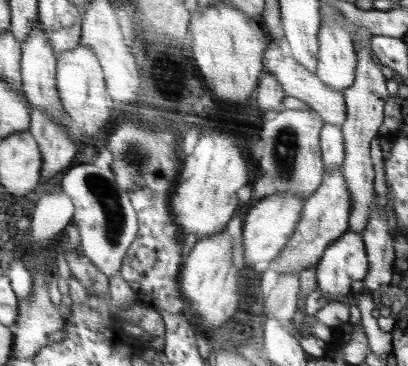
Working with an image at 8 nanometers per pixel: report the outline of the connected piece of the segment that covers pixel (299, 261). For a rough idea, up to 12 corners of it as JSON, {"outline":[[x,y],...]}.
{"outline":[[343,168],[306,198],[275,273],[317,266],[348,230],[352,192]]}

